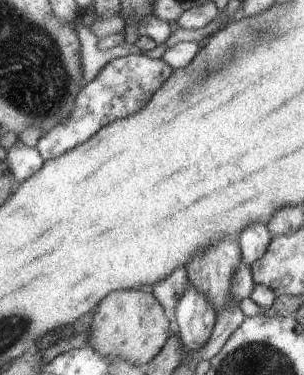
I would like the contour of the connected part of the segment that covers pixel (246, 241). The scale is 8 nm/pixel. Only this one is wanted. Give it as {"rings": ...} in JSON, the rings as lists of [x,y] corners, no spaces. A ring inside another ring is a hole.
{"rings":[[[252,222],[238,235],[237,240],[241,248],[242,262],[251,267],[264,256],[271,243],[272,233],[265,224]]]}

